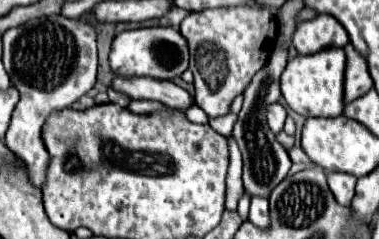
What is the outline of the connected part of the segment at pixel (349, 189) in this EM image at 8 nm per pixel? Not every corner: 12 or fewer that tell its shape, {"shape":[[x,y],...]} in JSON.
{"shape":[[327,173],[329,189],[341,205],[355,195],[357,177]]}

